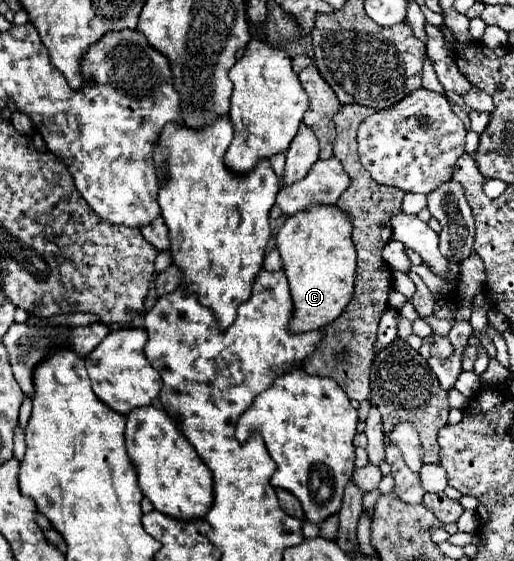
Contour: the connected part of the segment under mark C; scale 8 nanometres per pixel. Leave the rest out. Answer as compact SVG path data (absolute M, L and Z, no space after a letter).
M321 205L301 211L289 217L279 229L277 249L293 299L293 319L289 323L291 333L321 329L339 317L347 307L353 295L353 277L357 267L351 229L351 221L335 205Z

